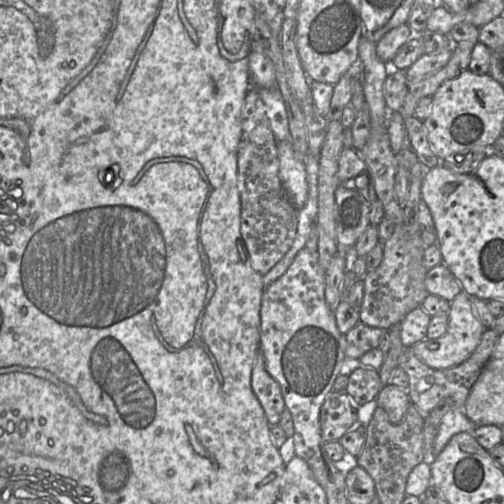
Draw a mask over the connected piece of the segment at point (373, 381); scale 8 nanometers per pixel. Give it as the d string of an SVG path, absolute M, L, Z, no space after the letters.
M360 366L348 376L347 394L358 406L376 399L382 384L378 370Z

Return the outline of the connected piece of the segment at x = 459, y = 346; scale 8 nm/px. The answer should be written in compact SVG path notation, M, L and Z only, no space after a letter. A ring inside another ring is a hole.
M464 291L460 292L450 303L448 312L448 326L444 335L436 339L424 339L414 344L411 349L413 353L425 364L434 369L447 369L463 363L479 345L485 326L473 313L470 295ZM437 343L436 350L430 350L430 344Z

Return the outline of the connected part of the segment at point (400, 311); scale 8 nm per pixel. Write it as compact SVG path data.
M418 222L394 226L391 237L384 243L380 265L364 276L364 297L359 308L360 322L368 326L390 329L399 325L408 313L420 307L429 294L425 287L428 270L442 263L437 244L425 246Z

